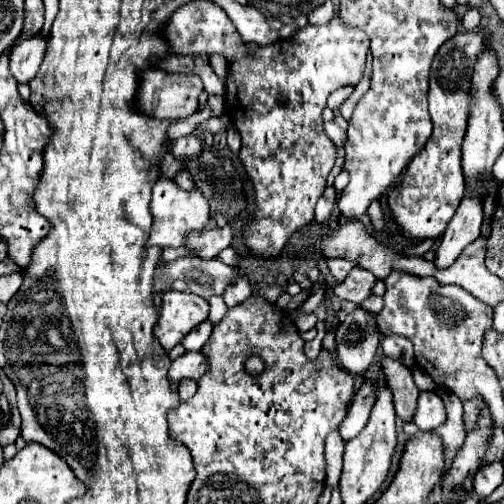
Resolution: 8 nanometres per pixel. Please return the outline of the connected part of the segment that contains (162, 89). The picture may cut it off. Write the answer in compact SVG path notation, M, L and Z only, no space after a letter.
M146 70L140 82L140 94L136 100L136 110L142 114L162 118L162 120L180 120L188 118L198 110L198 98L204 92L202 78L196 74L166 72L166 70Z

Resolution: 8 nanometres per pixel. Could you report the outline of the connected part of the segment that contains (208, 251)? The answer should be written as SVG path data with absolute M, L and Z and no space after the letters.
M206 228L202 232L194 232L190 238L186 238L186 248L194 248L196 256L214 258L224 248L232 246L232 228Z

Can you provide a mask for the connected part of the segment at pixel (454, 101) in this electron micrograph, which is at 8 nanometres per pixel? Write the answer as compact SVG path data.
M460 32L448 40L434 56L430 70L430 118L434 124L432 136L426 146L412 158L406 168L402 184L388 196L388 208L392 222L410 240L426 240L442 236L456 206L464 194L466 182L462 172L462 138L466 132L468 110L470 110L470 88L472 72L478 54L486 48L486 40L480 32Z

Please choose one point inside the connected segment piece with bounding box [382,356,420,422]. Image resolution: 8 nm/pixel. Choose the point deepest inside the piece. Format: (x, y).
(399, 379)

